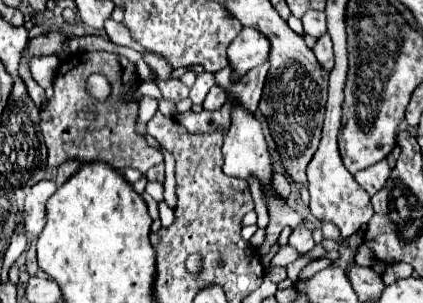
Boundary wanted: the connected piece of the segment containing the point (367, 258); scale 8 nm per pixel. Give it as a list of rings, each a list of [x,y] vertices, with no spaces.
[[[366,243],[361,244],[357,248],[357,253],[354,259],[358,265],[364,267],[372,267],[375,262],[375,256]]]

